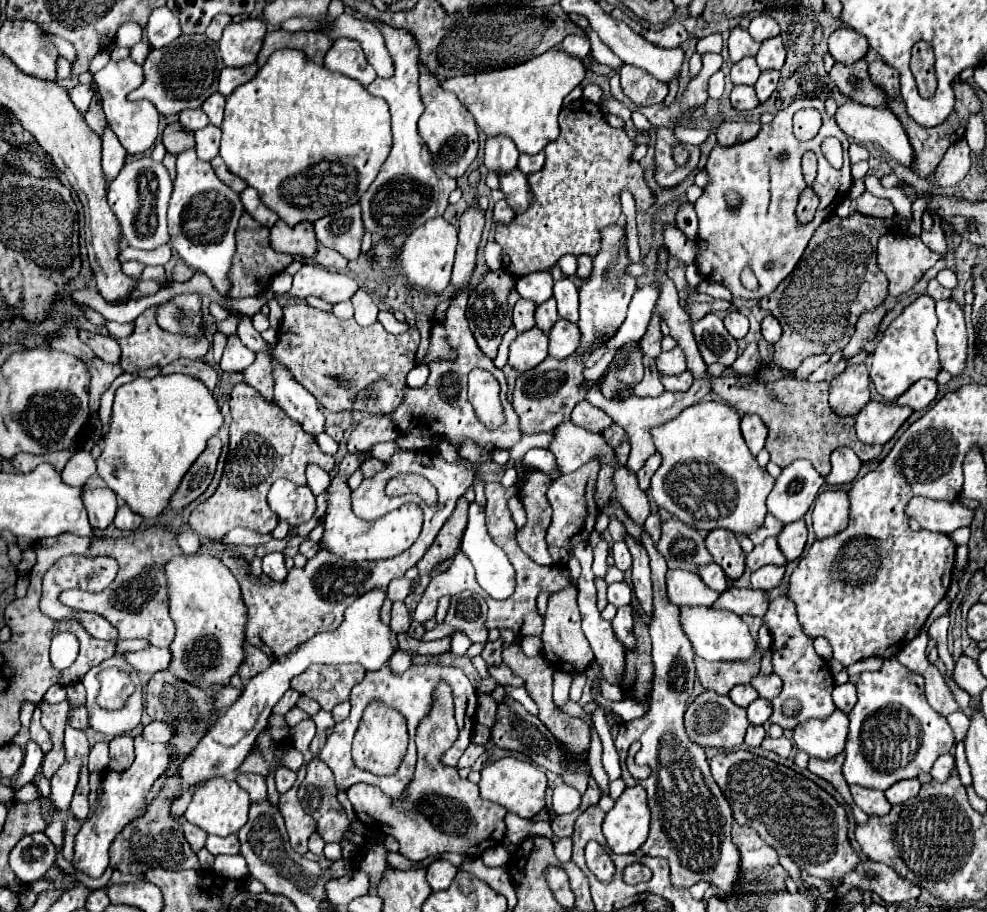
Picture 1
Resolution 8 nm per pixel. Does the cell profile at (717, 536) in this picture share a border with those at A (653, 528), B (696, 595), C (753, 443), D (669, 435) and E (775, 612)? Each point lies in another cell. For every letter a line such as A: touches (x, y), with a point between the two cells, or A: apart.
A: apart
B: apart
C: apart
D: touches (724, 529)
E: apart

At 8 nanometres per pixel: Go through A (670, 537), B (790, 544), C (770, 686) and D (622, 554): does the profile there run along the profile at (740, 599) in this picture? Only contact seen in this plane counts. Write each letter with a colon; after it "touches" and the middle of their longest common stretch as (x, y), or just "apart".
A: apart
B: apart
C: apart
D: apart

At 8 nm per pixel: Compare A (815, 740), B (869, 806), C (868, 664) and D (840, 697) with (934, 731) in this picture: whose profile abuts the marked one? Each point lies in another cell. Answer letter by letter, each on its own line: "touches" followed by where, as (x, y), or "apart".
A: touches (848, 731)
B: touches (868, 788)
C: touches (875, 669)
D: touches (856, 700)

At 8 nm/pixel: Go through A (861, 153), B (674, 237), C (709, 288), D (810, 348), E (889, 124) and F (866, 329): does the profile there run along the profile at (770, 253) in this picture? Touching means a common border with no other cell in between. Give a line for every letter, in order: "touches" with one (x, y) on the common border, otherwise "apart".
A: touches (848, 153)
B: touches (696, 251)
C: touches (721, 284)
D: touches (799, 259)
E: touches (841, 129)
F: apart

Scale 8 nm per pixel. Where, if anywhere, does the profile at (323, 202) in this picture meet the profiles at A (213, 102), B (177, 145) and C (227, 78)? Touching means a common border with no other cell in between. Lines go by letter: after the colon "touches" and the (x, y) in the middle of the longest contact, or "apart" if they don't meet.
A: touches (223, 111)
B: apart
C: touches (243, 83)

